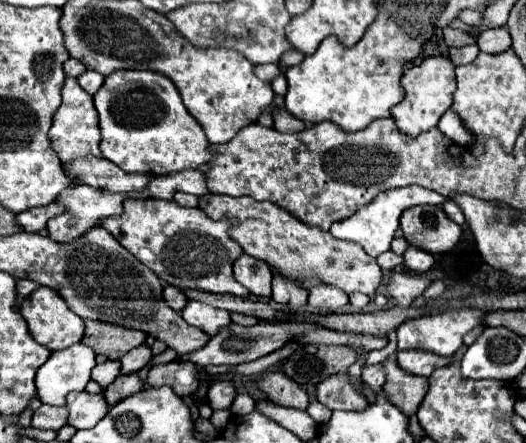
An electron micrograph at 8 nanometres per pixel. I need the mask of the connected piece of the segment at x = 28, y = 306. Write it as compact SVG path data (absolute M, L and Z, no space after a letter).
M38 287L34 293L30 293L22 305L20 305L22 317L28 323L28 329L32 333L32 337L46 345L48 349L64 349L70 347L74 343L78 343L84 335L84 321L66 305L66 301L50 287Z

